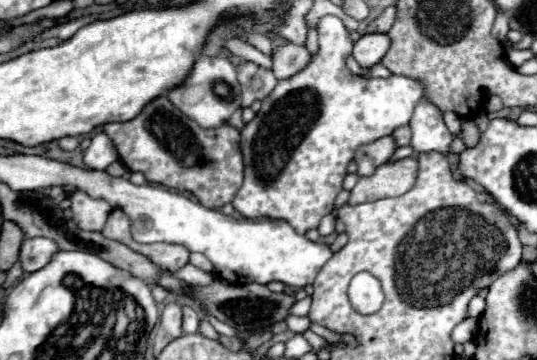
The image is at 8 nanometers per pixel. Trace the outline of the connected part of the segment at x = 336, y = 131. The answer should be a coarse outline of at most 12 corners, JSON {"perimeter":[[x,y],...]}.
{"perimeter":[[340,18],[242,128],[242,216],[298,234],[334,210],[356,148],[408,124],[406,76],[344,64]]}

